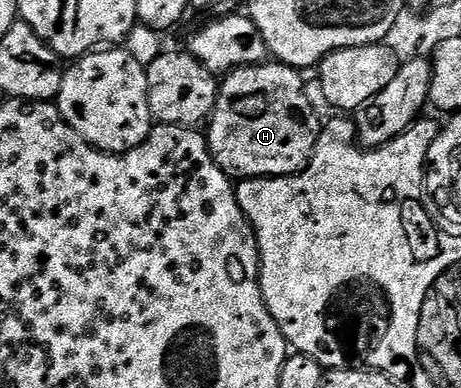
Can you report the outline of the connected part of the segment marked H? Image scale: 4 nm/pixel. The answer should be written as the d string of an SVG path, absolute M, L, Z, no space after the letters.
M263 63L232 69L221 78L218 102L208 118L208 144L214 161L227 177L288 177L309 165L318 142L320 120L310 106L302 77L290 65Z

